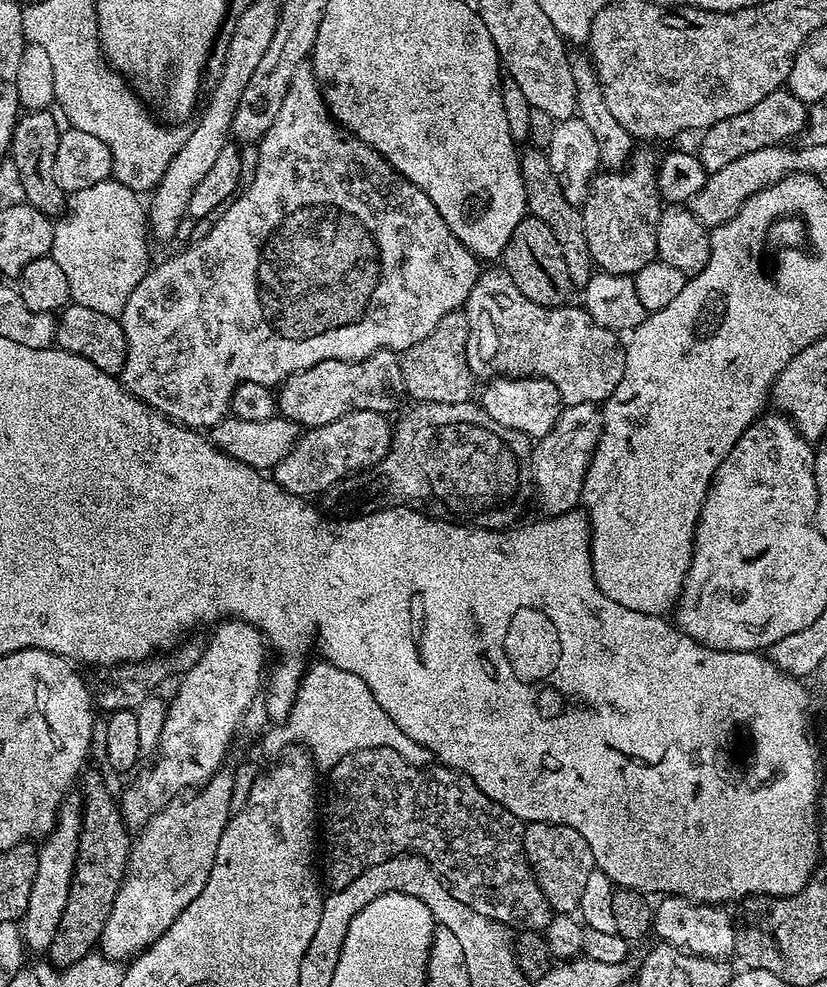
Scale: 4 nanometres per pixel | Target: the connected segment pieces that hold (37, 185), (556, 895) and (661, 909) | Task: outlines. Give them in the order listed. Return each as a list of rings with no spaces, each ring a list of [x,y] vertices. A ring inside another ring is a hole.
[[[25,111],[16,121],[10,149],[10,158],[14,162],[14,166],[18,166],[18,174],[22,178],[25,201],[33,204],[38,210],[42,210],[50,218],[59,217],[66,208],[66,194],[62,190],[62,186],[58,186],[56,177],[56,155],[58,154],[61,128],[61,121],[55,111]]]
[[[534,822],[525,827],[524,849],[534,878],[538,886],[542,886],[542,894],[546,894],[546,902],[553,913],[579,913],[582,889],[590,874],[597,871],[596,859],[586,838],[582,838],[582,834],[578,834],[578,830],[573,830],[571,826]]]
[[[669,895],[661,904],[657,903],[654,908],[654,932],[660,935],[659,939],[670,946],[680,948],[683,952],[689,952],[692,956],[707,958],[710,960],[724,960],[731,957],[736,950],[737,925],[732,925],[732,920],[728,917],[728,908],[714,904],[702,904],[694,900],[689,900],[687,896]]]

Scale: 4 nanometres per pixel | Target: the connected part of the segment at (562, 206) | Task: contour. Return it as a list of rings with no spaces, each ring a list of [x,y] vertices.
[[[535,146],[529,149],[529,152],[526,150],[520,152],[520,169],[522,182],[526,186],[528,212],[542,222],[546,222],[550,230],[554,230],[554,238],[558,238],[558,246],[562,246],[562,255],[566,258],[566,270],[570,273],[570,282],[574,286],[588,284],[594,275],[594,265],[590,254],[590,242],[586,242],[583,211],[577,205],[570,203],[563,194],[547,151]]]

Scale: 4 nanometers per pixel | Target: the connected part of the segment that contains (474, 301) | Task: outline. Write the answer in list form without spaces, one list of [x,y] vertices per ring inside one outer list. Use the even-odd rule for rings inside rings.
[[[488,270],[488,300],[484,300],[484,280],[479,278],[474,282],[474,290],[470,290],[468,301],[463,306],[463,312],[470,322],[470,338],[466,344],[466,358],[468,365],[472,371],[473,377],[484,379],[484,382],[491,382],[497,378],[508,378],[514,376],[541,376],[550,382],[554,382],[554,386],[558,386],[561,401],[565,405],[569,404],[595,404],[607,400],[610,394],[614,394],[614,390],[618,386],[618,382],[622,382],[622,374],[624,373],[624,350],[625,345],[619,340],[617,333],[611,328],[604,328],[598,323],[593,316],[588,313],[588,309],[583,306],[565,306],[562,308],[543,308],[541,304],[530,302],[530,298],[526,298],[526,294],[522,294],[522,290],[518,290],[518,286],[514,286],[514,282],[508,277],[508,273],[503,270]],[[484,308],[488,308],[488,324],[484,324]]]

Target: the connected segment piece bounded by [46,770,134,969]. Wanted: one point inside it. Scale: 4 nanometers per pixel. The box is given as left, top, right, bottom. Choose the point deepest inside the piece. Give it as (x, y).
(106, 841)

